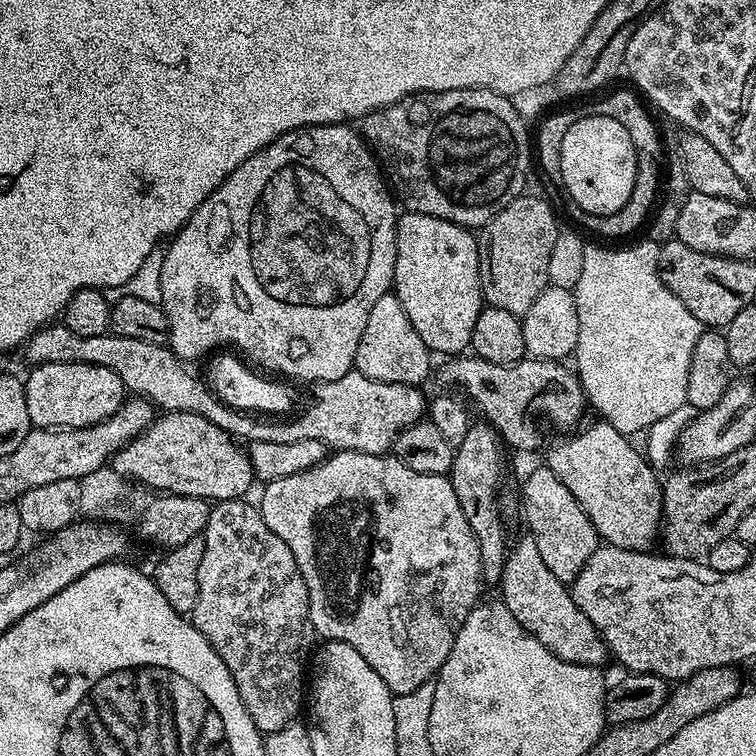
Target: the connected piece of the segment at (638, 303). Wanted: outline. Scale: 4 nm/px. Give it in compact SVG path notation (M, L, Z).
M647 238L641 239L641 244L632 244L629 248L599 248L598 245L589 243L586 247L586 259L584 259L582 265L582 275L578 278L578 286L574 289L574 295L576 298L576 305L578 306L578 346L576 347L574 353L574 363L575 371L580 377L580 385L584 387L584 395L586 397L587 403L590 405L591 411L592 408L597 412L599 419L605 424L614 426L614 430L618 430L622 435L632 438L635 437L635 432L639 434L644 434L647 432L648 428L654 425L654 422L661 421L662 418L665 418L666 414L673 413L674 410L687 405L688 399L686 398L686 382L688 381L688 371L690 370L690 358L694 358L694 346L698 346L698 340L700 335L705 332L705 325L698 322L698 318L694 318L694 314L690 314L690 310L686 310L686 306L682 306L682 301L679 298L674 298L674 294L670 294L670 290L662 282L660 277L660 271L658 270L658 254L660 253L660 244L653 242Z

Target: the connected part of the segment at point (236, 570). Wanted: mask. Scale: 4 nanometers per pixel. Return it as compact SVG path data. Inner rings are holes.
M241 498L221 500L212 504L212 513L206 522L206 530L203 535L202 563L198 566L198 602L194 602L194 610L190 614L190 619L192 625L204 635L206 642L210 642L210 646L214 646L218 658L222 658L222 662L226 662L226 670L230 670L230 674L238 686L238 694L242 698L254 726L261 734L267 734L282 730L286 725L293 723L299 717L296 715L299 714L300 707L302 707L301 712L305 707L306 669L309 667L310 657L313 655L318 637L310 622L306 582L294 562L294 554L290 554L290 546L286 546L286 542L282 542L282 538L278 538L278 534L274 534L274 530L270 530L270 526L266 526L259 507L255 503L247 504L246 501L247 499Z

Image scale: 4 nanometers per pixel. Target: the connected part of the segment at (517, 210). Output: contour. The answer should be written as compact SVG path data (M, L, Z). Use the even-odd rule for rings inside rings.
M521 194L514 202L510 202L510 206L506 206L498 214L494 214L494 218L490 218L488 223L483 225L478 232L478 243L480 246L480 289L484 295L484 303L498 310L510 310L510 314L521 318L526 314L526 310L530 310L530 306L537 300L538 294L542 294L542 290L549 287L548 271L550 270L550 249L554 247L554 238L558 238L558 234L562 231L561 225L556 225L555 210L542 197L528 195Z

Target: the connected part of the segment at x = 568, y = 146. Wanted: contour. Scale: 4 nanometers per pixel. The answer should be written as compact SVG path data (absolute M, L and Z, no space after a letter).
M588 116L581 118L563 135L561 146L561 170L567 199L578 202L583 210L595 216L615 216L626 198L634 190L638 150L626 130L626 126L614 122L614 118Z

